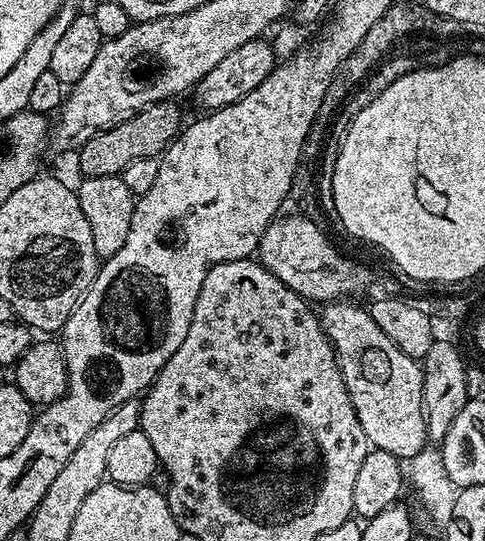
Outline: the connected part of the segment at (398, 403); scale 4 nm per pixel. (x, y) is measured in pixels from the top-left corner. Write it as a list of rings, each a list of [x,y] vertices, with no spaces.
[[[351,300],[326,303],[321,310],[323,331],[335,349],[339,371],[368,443],[374,449],[393,452],[393,456],[409,460],[429,442],[422,396],[423,371],[416,359],[405,356],[373,324],[370,309],[363,307],[362,310],[354,304]]]

